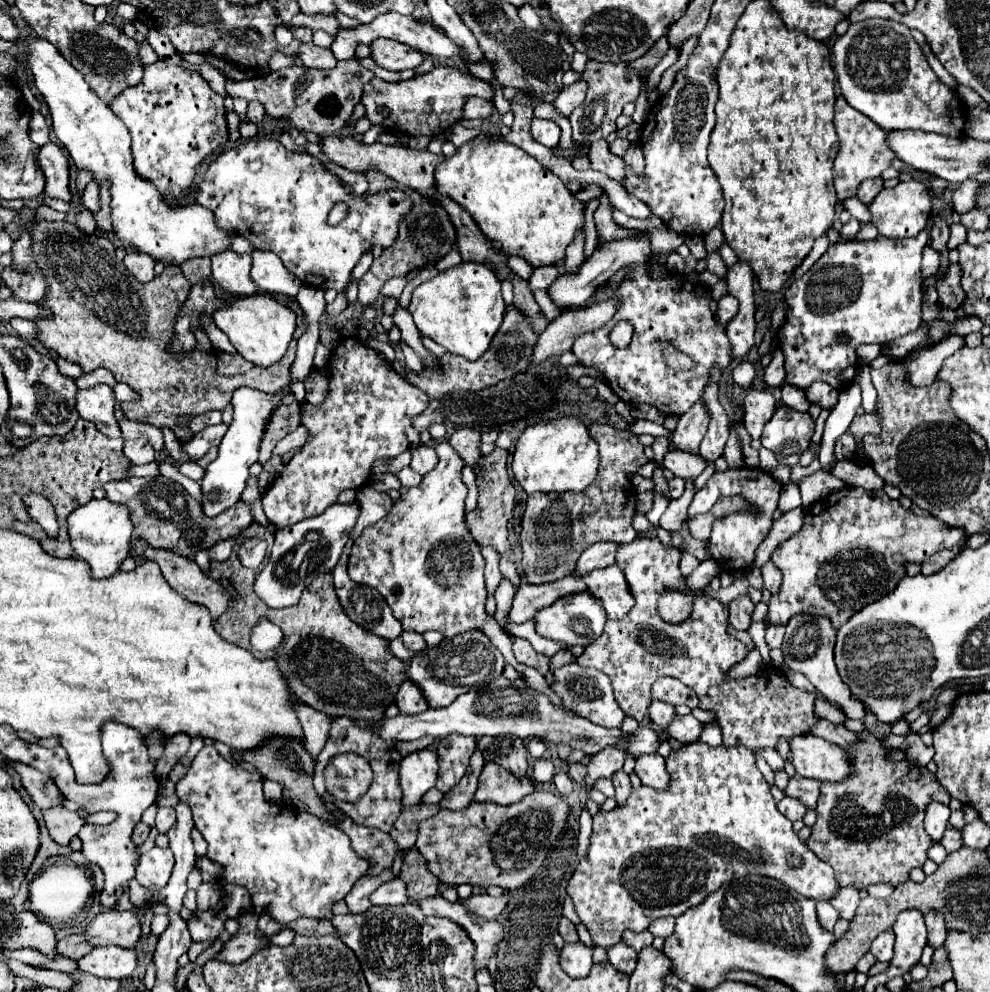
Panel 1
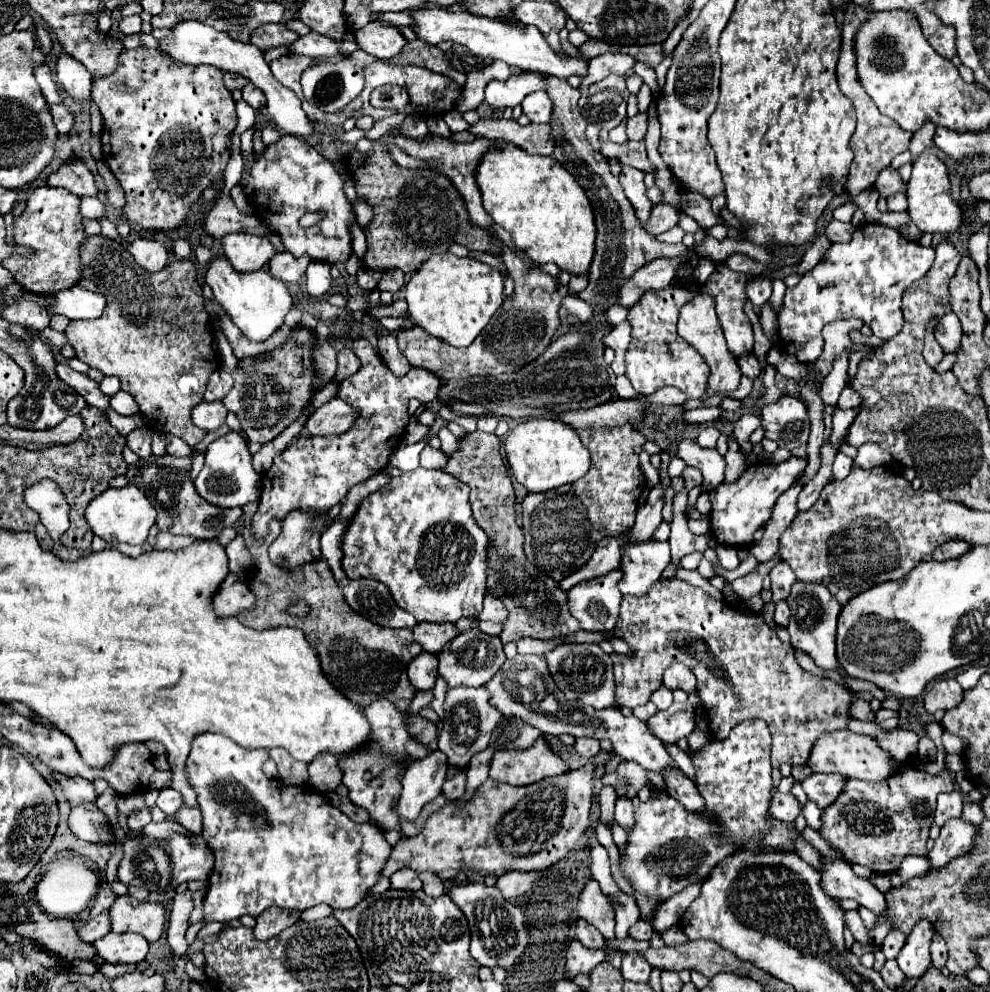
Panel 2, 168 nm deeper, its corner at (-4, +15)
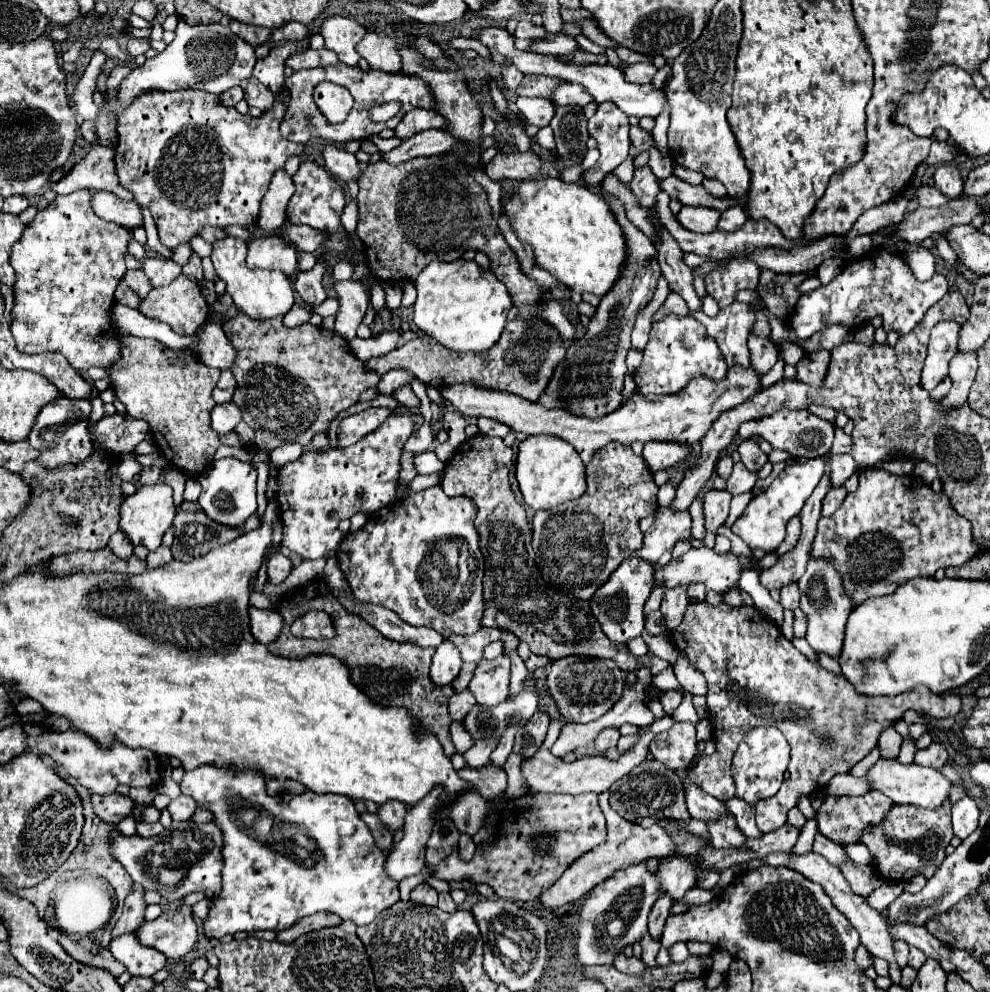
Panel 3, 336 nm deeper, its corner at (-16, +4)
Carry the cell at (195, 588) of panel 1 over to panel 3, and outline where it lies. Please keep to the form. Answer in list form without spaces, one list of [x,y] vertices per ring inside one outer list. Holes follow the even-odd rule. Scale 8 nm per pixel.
[[[248,606],[248,614],[250,614],[250,632],[260,644],[272,642],[284,624],[284,620],[272,608],[264,610],[256,606]]]

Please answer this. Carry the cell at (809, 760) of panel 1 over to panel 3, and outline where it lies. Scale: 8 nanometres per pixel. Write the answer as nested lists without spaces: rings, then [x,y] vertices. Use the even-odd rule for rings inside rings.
[[[880,758],[868,772],[866,780],[870,782],[870,790],[878,790],[888,796],[896,804],[918,804],[922,808],[936,808],[948,798],[950,782],[932,768],[924,768],[918,764],[900,764],[898,758]]]

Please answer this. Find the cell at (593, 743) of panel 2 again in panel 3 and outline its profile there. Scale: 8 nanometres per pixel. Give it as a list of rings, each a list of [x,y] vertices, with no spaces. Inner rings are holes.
[[[606,728],[604,732],[600,732],[600,736],[596,738],[596,754],[604,756],[604,752],[606,752],[608,748],[616,746],[618,738],[620,738],[620,732],[618,732],[618,728]]]

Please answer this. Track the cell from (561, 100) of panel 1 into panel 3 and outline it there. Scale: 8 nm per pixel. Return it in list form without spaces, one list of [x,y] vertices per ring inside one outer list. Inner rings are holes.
[[[650,62],[628,64],[628,66],[624,68],[624,78],[626,78],[628,82],[634,82],[634,84],[648,84],[654,74],[656,74],[656,68],[654,68],[654,64],[650,64]]]

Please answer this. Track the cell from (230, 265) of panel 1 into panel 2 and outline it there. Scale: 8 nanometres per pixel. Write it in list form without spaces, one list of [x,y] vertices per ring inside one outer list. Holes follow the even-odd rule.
[[[232,233],[222,237],[222,249],[234,269],[240,273],[252,273],[266,267],[270,257],[276,253],[276,247],[266,237],[248,233]]]

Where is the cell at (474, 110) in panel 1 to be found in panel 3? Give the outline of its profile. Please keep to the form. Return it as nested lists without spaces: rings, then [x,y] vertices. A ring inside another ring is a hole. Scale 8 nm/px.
[[[562,82],[552,90],[550,100],[554,102],[554,106],[586,106],[588,102],[592,102],[592,96],[588,94],[588,90],[580,84],[572,84],[572,82]]]

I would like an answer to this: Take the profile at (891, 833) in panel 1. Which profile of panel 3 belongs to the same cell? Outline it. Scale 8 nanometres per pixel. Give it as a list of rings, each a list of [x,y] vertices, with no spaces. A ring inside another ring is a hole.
[[[950,800],[934,810],[918,808],[912,804],[894,804],[880,820],[880,824],[872,824],[862,832],[860,842],[868,846],[876,862],[876,870],[886,882],[908,882],[916,874],[930,878],[936,872],[946,856],[944,850],[954,836],[950,824],[950,808]]]

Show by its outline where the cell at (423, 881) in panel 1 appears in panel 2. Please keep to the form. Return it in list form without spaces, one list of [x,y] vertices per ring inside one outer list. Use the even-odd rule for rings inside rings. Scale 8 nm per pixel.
[[[424,871],[420,873],[420,879],[424,883],[424,893],[430,895],[430,897],[440,897],[446,893],[446,887],[444,887],[444,881],[440,881],[436,877],[436,873],[430,873],[430,871]]]

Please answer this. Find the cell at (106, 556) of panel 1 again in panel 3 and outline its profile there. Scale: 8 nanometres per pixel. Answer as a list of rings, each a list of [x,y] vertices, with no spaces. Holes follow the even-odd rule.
[[[158,482],[154,486],[142,486],[138,488],[132,496],[124,498],[122,508],[120,508],[120,522],[118,528],[128,536],[128,540],[138,546],[146,546],[150,552],[156,550],[162,544],[162,536],[164,532],[172,526],[172,518],[174,518],[174,500],[172,500],[172,488],[164,482]]]

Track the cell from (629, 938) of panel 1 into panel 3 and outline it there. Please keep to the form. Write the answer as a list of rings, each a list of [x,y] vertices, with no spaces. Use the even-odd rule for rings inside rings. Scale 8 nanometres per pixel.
[[[644,934],[640,944],[642,944],[642,960],[646,962],[646,966],[654,968],[656,966],[656,954],[660,950],[660,942],[654,940],[650,934]]]

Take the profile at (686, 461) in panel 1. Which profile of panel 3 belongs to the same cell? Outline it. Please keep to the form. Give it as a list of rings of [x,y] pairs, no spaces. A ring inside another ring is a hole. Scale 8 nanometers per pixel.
[[[736,462],[732,468],[730,478],[726,480],[726,490],[730,494],[742,494],[742,492],[750,492],[754,488],[756,482],[756,474],[748,472],[746,466],[742,462]]]

